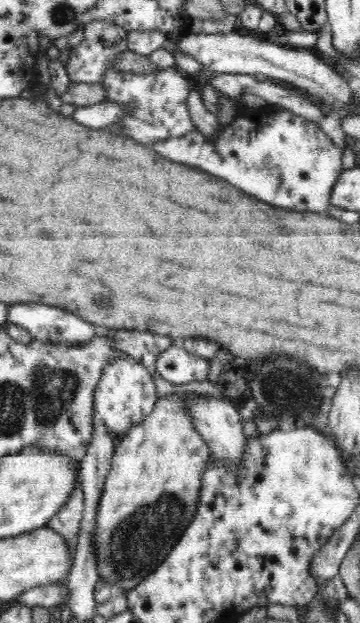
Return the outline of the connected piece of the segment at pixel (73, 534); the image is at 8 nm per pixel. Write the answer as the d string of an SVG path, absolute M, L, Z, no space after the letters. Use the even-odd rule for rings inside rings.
M79 481L74 488L74 492L68 496L66 504L47 524L48 527L63 536L72 555L75 554L76 544L79 542L80 522L83 520L83 513L83 487L81 481Z

